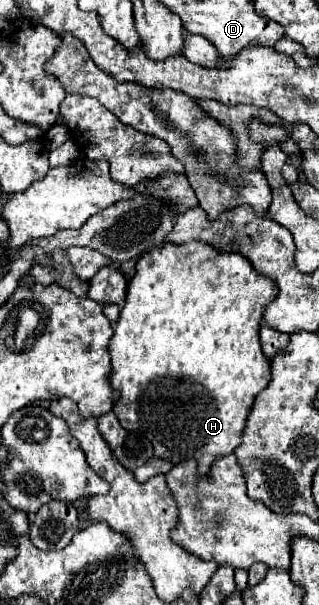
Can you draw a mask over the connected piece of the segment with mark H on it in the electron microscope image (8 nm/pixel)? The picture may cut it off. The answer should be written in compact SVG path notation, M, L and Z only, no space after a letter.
M187 242L185 246L165 244L161 250L155 248L155 250L147 252L145 256L141 256L139 262L137 262L137 272L129 280L125 306L119 314L119 320L115 324L115 332L113 332L111 342L109 342L109 354L111 354L111 366L113 366L109 382L111 382L111 388L119 392L119 398L115 398L115 404L113 404L113 412L121 420L121 426L125 426L125 430L145 432L149 442L153 444L153 450L155 450L157 458L171 460L173 464L181 464L181 462L193 458L193 460L197 460L197 478L207 476L211 464L217 458L231 454L239 446L241 432L245 428L245 422L247 422L249 410L253 406L253 400L269 384L269 378L271 378L269 358L261 352L259 328L261 328L261 322L263 322L263 308L275 296L277 296L275 284L269 278L259 276L253 270L253 266L249 264L247 258L243 258L241 254L219 254L211 246L205 246L203 242Z

